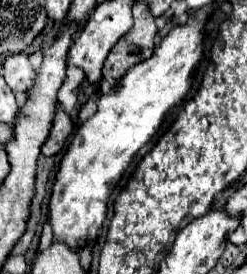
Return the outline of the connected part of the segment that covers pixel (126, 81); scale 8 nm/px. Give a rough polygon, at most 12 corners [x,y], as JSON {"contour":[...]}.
{"contour":[[191,16],[99,98],[51,188],[53,242],[97,238],[115,184],[185,100]]}

